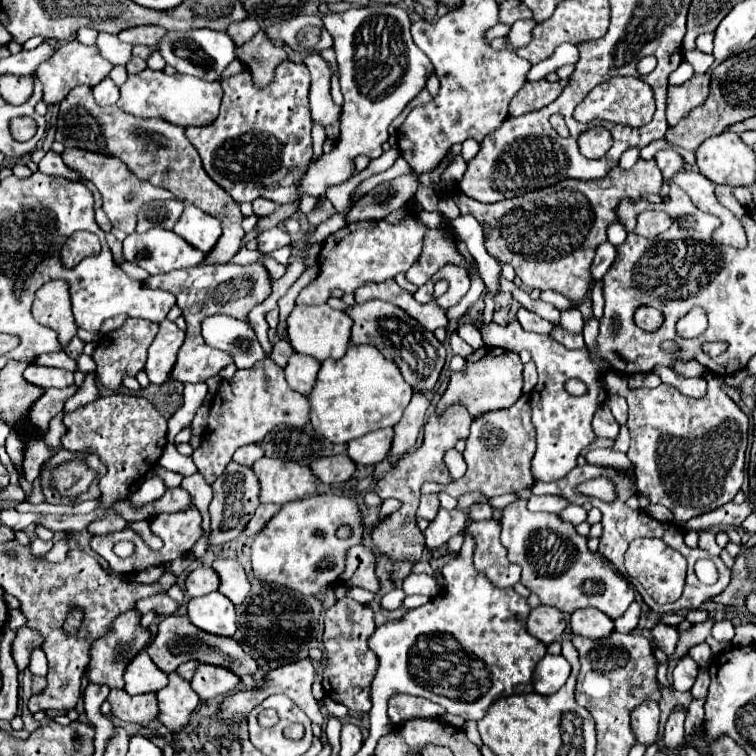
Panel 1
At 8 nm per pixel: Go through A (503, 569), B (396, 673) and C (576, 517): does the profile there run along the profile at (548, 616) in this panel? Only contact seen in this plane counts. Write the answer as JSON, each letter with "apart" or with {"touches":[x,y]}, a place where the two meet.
{"A":"apart","B":{"touches":[532,634]},"C":"apart"}

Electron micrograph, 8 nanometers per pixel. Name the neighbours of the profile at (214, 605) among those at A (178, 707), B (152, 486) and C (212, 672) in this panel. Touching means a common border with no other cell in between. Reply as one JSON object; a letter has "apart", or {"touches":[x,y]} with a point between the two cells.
{"A":"apart","B":"apart","C":"apart"}

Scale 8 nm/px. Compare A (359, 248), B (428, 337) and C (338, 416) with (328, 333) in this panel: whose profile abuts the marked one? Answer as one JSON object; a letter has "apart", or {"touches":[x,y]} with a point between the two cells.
{"A":{"touches":[310,305]},"B":{"touches":[351,325]},"C":{"touches":[338,358]}}

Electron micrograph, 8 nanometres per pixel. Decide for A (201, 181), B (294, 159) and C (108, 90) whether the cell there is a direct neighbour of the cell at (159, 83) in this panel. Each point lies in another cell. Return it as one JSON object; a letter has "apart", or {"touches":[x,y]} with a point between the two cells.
{"A":{"touches":[148,117]},"B":{"touches":[218,110]},"C":{"touches":[119,96]}}

